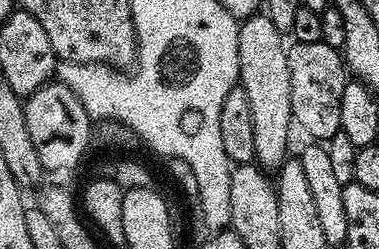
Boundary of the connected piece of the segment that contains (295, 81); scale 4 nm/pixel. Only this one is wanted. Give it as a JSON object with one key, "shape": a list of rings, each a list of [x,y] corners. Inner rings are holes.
{"shape":[[[318,42],[293,43],[288,48],[288,65],[290,66],[290,106],[295,127],[300,128],[316,142],[327,142],[334,134],[341,132],[342,122],[342,90],[348,84],[350,73],[345,65],[341,49]]]}

